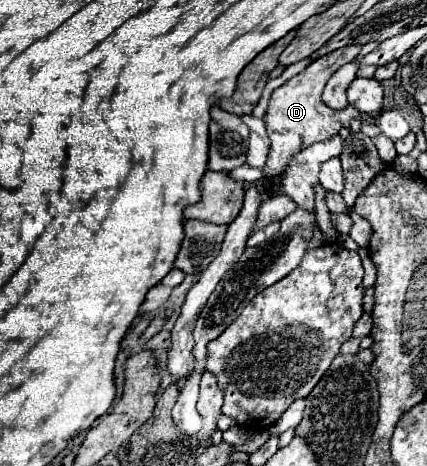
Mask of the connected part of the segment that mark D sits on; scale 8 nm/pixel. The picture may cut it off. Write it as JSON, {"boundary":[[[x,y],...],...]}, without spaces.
{"boundary":[[[348,45],[344,49],[336,49],[334,53],[318,57],[302,73],[294,75],[282,87],[274,89],[274,93],[270,97],[270,103],[268,103],[266,117],[264,117],[266,129],[268,129],[268,137],[270,137],[270,153],[268,153],[266,165],[262,167],[262,171],[264,171],[262,191],[268,191],[268,195],[276,195],[278,193],[280,175],[286,169],[286,163],[290,163],[290,159],[294,159],[294,155],[298,151],[306,149],[308,145],[312,145],[316,141],[324,141],[324,139],[336,135],[342,127],[348,127],[352,119],[362,119],[362,113],[356,107],[348,105],[348,107],[336,111],[336,109],[330,109],[322,101],[322,91],[324,91],[324,85],[330,79],[330,75],[340,65],[354,61],[358,51],[360,51],[360,47]]]}

